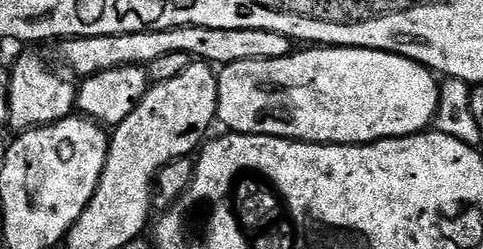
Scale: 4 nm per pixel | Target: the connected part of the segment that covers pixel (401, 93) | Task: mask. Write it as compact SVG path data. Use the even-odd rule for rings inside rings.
M305 48L302 50L305 50L302 54L300 52L294 52L286 56L286 58L280 58L279 60L243 60L230 66L220 67L217 76L217 117L220 125L225 125L224 129L234 134L266 134L272 138L292 138L295 142L320 142L322 144L332 144L335 146L361 146L364 142L378 142L384 138L402 138L408 134L420 134L428 131L431 123L436 119L437 105L439 104L441 92L438 79L435 77L434 71L430 70L429 67L423 66L419 62L413 62L409 58L404 58L401 54L389 54L385 50L362 50L360 48Z

